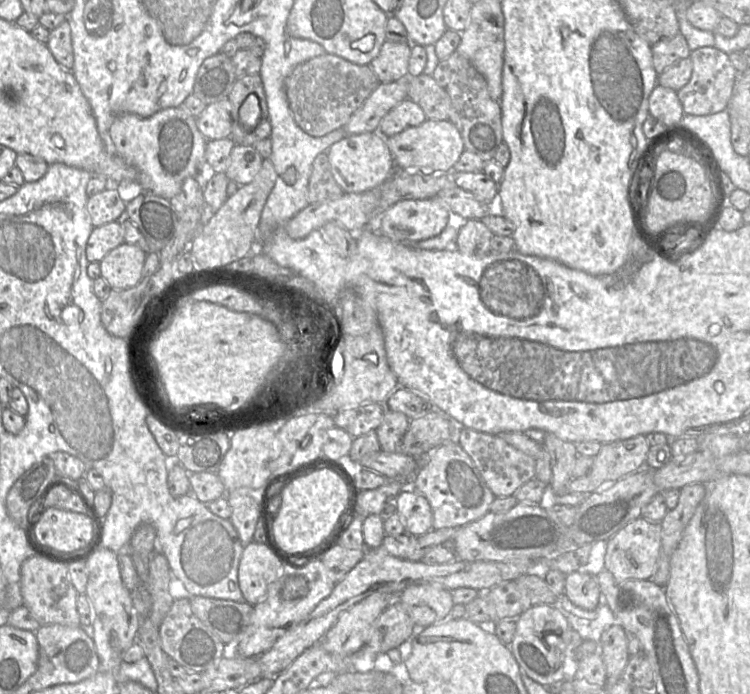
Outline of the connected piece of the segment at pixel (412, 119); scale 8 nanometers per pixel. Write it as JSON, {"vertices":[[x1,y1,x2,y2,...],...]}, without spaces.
{"vertices":[[406,98,382,118,378,126,379,134,384,138,390,138,408,127,419,126,426,119,422,108]]}

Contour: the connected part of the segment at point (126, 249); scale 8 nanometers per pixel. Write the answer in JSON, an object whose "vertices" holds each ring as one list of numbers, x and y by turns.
{"vertices":[[123,243,100,262,101,277,113,290,135,287,142,279,146,253,139,247]]}

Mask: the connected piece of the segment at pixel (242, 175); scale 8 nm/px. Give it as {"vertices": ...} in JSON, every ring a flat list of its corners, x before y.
{"vertices":[[236,144,225,175,240,186,249,184,260,171,262,162,263,158,254,146]]}

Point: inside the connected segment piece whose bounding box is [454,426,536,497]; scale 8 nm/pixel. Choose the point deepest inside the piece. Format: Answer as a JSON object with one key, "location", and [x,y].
{"location":[505,469]}

